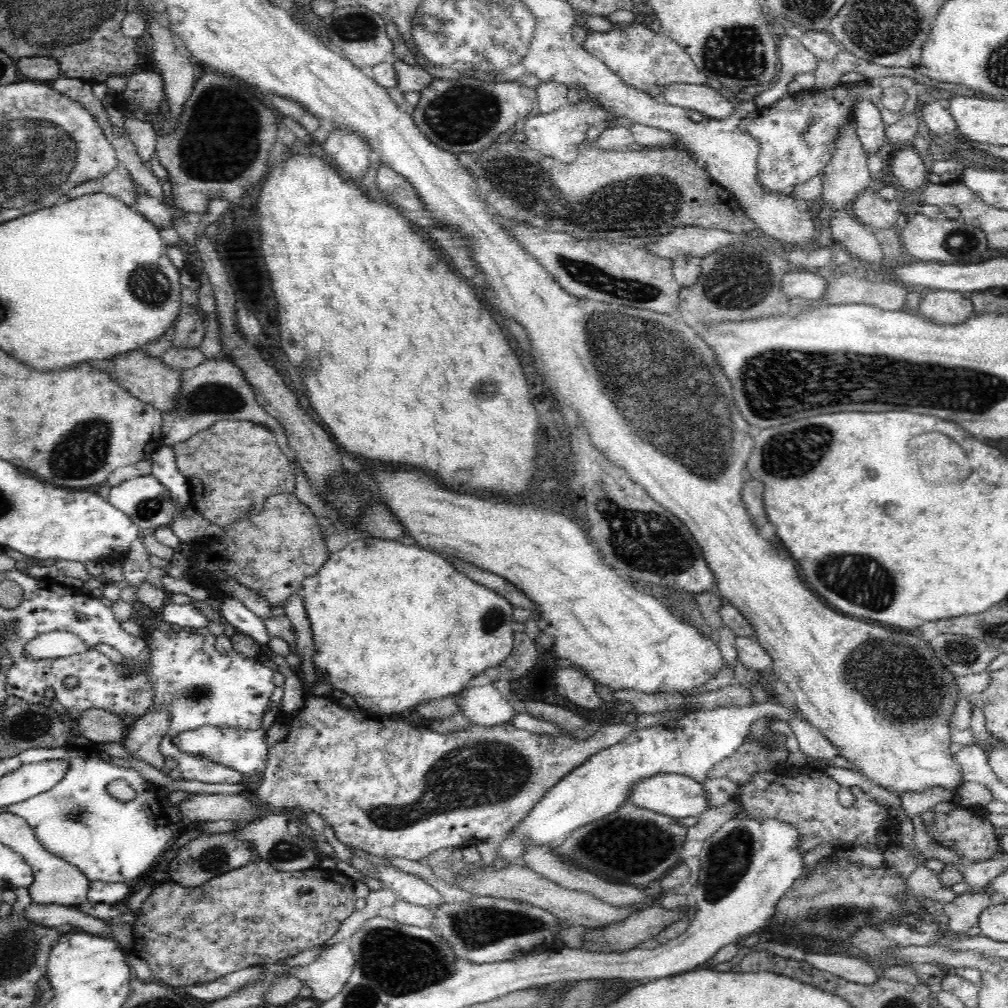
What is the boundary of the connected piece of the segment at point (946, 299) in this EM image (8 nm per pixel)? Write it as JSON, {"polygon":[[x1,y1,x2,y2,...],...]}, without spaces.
{"polygon":[[930,290,928,294,923,294,915,314,924,318,934,318,928,321,938,325,950,325,946,322,964,322,964,318,972,316,972,301,966,300,961,292]]}

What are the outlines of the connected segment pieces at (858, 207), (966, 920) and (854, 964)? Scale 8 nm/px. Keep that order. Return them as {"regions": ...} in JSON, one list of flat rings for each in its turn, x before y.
{"regions":[[[868,187,864,192,858,195,858,198,854,200,854,213,859,218,859,222,862,222,869,230,880,230,880,229,898,229,900,230,903,225,905,214,901,211,901,206,898,200,883,200,878,196,878,190,872,190]],[[964,893,943,907,942,920,948,925,948,933,966,933,979,920,985,908,995,904,992,899,982,893]],[[806,953,806,962,820,970,831,972,858,984,874,984,879,974,877,968,861,958,836,953]]]}

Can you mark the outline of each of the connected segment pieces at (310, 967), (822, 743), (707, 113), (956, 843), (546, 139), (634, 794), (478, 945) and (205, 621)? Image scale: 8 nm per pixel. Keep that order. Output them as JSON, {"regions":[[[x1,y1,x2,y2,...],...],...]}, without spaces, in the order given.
{"regions":[[[348,941,327,948,318,960,303,967,272,964,264,969,274,974,291,972,291,976,303,980,312,989,312,999,320,1004,334,998,349,981,356,959]],[[796,717,789,723,793,733,797,736,799,747,805,752,805,756,812,759,828,760,839,755,837,746,834,746,828,738,805,719]],[[686,83,665,86,663,93,665,103,671,106,680,106,686,110,692,109,702,112,704,117,727,118,736,110,736,101,730,102,722,98,718,92,704,85,692,85]],[[956,804,955,808,946,813,934,813,929,824,924,821,917,827,917,832,924,832,947,849,954,850,956,854,972,863,984,862,1000,854,1001,847,998,834,994,833,995,827,988,821,988,811,982,806,963,806]],[[580,102,578,106,564,106,556,112,533,113,524,122,523,131,526,135,526,141,524,142,527,144,526,146,530,147,530,150,550,155,550,157,563,163,571,163,576,159,576,148,586,140,586,128,590,124,598,126,604,120,612,120,612,114,606,112,604,108,600,108,598,104,584,104,584,102]],[[668,773,654,774,652,777,642,778,642,780,636,782,636,785,632,786,631,794,628,794,625,803,676,818,697,816,708,807,706,792,702,787,702,783,693,778]],[[478,897,470,904,444,902,434,913,435,922,430,927,451,944,458,956,480,964,511,960,520,952,552,942,562,930,558,919,550,911,542,907,522,906,512,900,502,900,502,897]],[[170,595,162,610,158,612,158,616,159,620,172,626,182,629,196,629,198,632,205,632,212,622,204,612,195,607,194,601,176,604,171,601]]]}

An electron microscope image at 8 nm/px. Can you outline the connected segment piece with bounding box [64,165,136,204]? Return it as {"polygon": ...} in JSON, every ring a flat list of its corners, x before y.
{"polygon":[[119,165,114,167,107,175,93,181,80,183,76,188,72,188,64,202,68,199,80,198,80,195,104,193,118,198,124,204,134,204,136,202,136,186,134,178,130,176,129,170]]}

